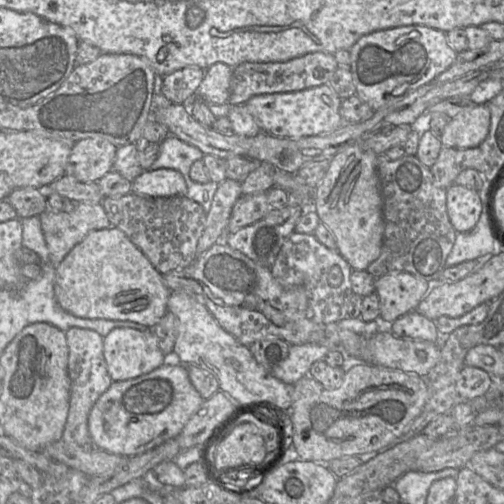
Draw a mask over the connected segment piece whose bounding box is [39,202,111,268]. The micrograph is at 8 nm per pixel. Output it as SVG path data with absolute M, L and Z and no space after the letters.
M80 202L71 212L47 209L39 215L41 229L55 268L90 231L111 226L102 203Z

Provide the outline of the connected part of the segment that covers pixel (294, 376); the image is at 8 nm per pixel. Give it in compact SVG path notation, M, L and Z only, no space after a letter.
M311 343L291 345L287 358L273 368L271 373L278 380L294 386L309 374L312 364L323 360L329 351L326 346Z

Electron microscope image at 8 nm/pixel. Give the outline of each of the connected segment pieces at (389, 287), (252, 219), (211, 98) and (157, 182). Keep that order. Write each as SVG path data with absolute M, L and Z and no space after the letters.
M391 272L376 279L375 292L380 301L384 325L415 311L430 290L430 282L408 272Z
M266 192L243 194L232 209L227 232L234 232L262 220L269 209Z
M215 63L205 69L195 97L207 104L228 103L232 71L233 68L224 63Z
M174 169L145 170L132 181L131 192L140 196L185 195L187 190L183 175Z

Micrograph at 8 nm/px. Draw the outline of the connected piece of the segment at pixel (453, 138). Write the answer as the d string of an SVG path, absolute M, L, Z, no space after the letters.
M487 104L472 105L447 121L439 139L443 147L474 148L485 140L489 127L490 110Z

